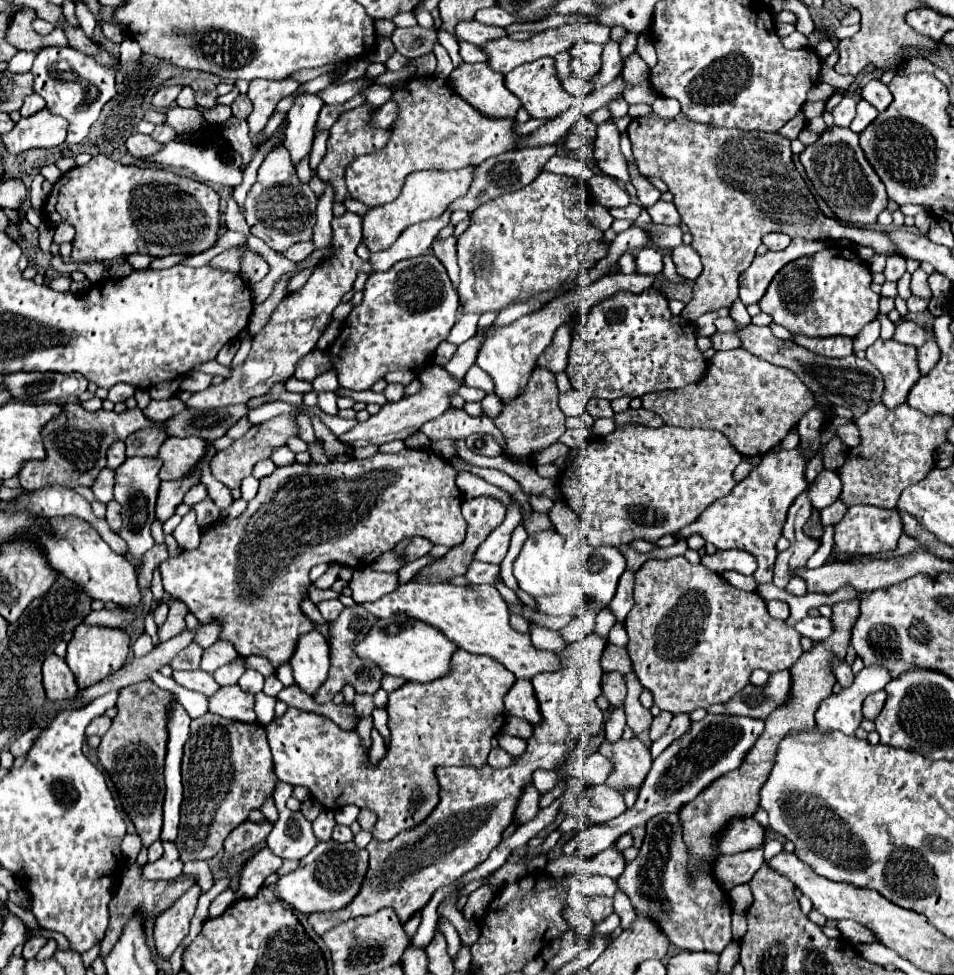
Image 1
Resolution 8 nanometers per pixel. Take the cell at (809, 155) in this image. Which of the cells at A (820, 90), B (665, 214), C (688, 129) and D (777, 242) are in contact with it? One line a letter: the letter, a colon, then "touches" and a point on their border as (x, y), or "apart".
A: apart
B: apart
C: touches (856, 225)
D: apart

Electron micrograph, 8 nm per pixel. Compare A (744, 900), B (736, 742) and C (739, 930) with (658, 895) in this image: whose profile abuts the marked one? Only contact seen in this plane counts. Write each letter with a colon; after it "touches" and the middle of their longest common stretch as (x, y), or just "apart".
A: touches (730, 902)
B: touches (651, 819)
C: touches (731, 926)

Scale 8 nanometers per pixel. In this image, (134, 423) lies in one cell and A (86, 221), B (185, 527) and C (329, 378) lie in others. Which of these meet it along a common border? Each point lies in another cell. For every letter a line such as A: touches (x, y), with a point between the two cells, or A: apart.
A: apart
B: apart
C: apart

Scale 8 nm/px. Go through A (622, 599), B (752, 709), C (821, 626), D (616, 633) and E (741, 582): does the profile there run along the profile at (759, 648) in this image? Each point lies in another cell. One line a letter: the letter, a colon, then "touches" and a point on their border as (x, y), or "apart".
A: touches (632, 597)
B: touches (729, 698)
C: touches (797, 631)
D: touches (626, 634)
E: touches (734, 586)

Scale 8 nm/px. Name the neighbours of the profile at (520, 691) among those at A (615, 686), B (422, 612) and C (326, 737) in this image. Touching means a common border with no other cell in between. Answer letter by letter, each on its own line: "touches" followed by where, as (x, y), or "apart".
A: apart
B: touches (523, 678)
C: touches (504, 697)

